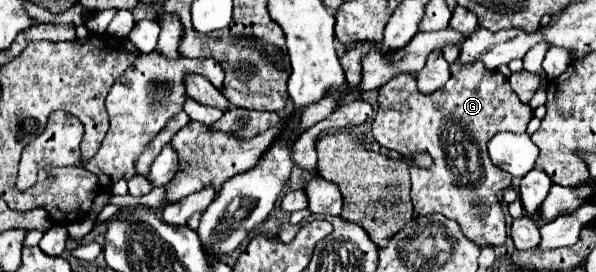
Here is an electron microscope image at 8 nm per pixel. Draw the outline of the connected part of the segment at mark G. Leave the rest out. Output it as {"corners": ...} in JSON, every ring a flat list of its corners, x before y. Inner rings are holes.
{"corners":[[482,63,474,65,450,65,452,77,434,95,420,95,414,75,402,73,390,79,378,93,378,113,372,123,374,139,400,155,414,151,428,151,434,159,430,169,412,167,412,203,418,215,444,213,448,219,456,219,462,233,484,245,502,245,506,239,506,221,498,203,498,193,508,189,512,175,496,167,488,157,488,141,500,131,524,133,532,119,530,105,522,103,512,91,508,79,500,71,488,71],[470,137,480,149,480,181,474,183,474,175,460,147,460,139]]}

